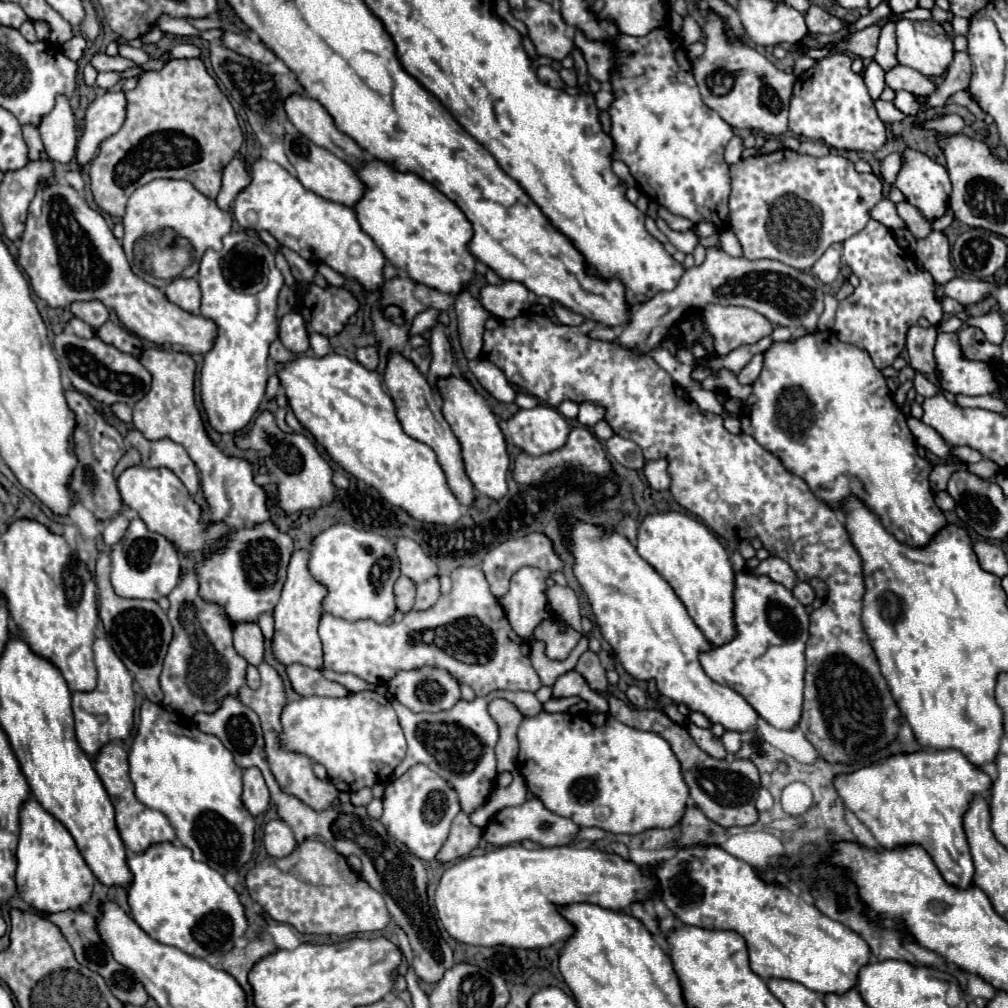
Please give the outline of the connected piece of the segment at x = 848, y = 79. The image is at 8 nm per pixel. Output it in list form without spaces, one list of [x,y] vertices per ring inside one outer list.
[[[838,53],[818,59],[810,69],[798,75],[790,101],[790,131],[804,139],[824,141],[836,149],[878,151],[886,143],[884,123],[874,109],[862,75],[856,75],[850,65],[852,59],[846,53]]]

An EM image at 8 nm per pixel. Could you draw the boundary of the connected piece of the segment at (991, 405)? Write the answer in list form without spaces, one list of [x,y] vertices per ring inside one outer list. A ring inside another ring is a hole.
[[[962,393],[956,395],[956,403],[960,407],[982,407],[982,409],[990,409],[990,411],[998,411],[998,413],[1006,413],[1006,405],[1002,399],[994,397],[994,395],[980,395],[980,397],[964,397]]]

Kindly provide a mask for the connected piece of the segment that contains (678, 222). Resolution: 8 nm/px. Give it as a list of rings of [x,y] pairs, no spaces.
[[[658,207],[658,217],[662,217],[662,219],[664,219],[672,229],[676,229],[676,231],[686,231],[686,229],[692,227],[692,221],[690,221],[690,219],[680,217],[680,215],[674,215],[674,213],[670,213],[666,207]]]

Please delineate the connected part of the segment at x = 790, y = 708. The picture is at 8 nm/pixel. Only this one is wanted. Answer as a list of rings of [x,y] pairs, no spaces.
[[[742,569],[734,579],[736,635],[724,645],[700,653],[700,665],[710,679],[732,687],[752,709],[776,729],[794,729],[802,715],[804,697],[804,647],[808,641],[808,613],[790,589]]]

